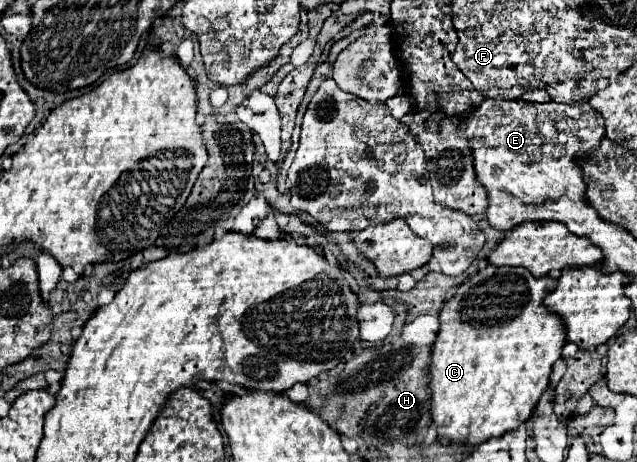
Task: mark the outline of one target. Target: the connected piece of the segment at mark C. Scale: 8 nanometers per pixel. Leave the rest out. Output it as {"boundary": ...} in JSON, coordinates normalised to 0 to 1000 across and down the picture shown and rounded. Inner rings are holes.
{"boundary":[[[782,580],[779,615],[779,589],[776,602],[766,606],[760,606],[760,593],[763,589],[750,589],[750,597],[732,606],[719,623],[719,636],[694,662],[691,719],[678,749],[678,913],[688,922],[688,948],[732,965],[750,965],[766,948],[788,944],[829,909],[860,840],[867,792],[882,771],[892,736],[882,688],[854,662],[860,628],[876,619],[873,602],[841,602],[823,580]]]}

